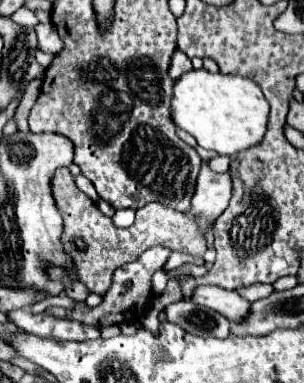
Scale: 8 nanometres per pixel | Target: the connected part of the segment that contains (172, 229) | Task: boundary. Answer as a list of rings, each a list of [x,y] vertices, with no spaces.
[[[65,167],[57,169],[53,177],[53,197],[65,219],[61,241],[63,241],[65,251],[73,257],[79,281],[85,283],[89,291],[101,297],[111,287],[113,271],[125,263],[131,263],[149,247],[163,245],[163,247],[169,247],[171,251],[189,253],[193,257],[203,257],[203,253],[207,251],[205,237],[201,235],[201,231],[197,231],[197,227],[189,223],[183,213],[169,209],[161,203],[149,203],[141,207],[139,211],[136,211],[135,221],[130,227],[115,227],[113,221],[105,217],[99,211],[99,207],[83,191],[75,187],[73,175]]]

